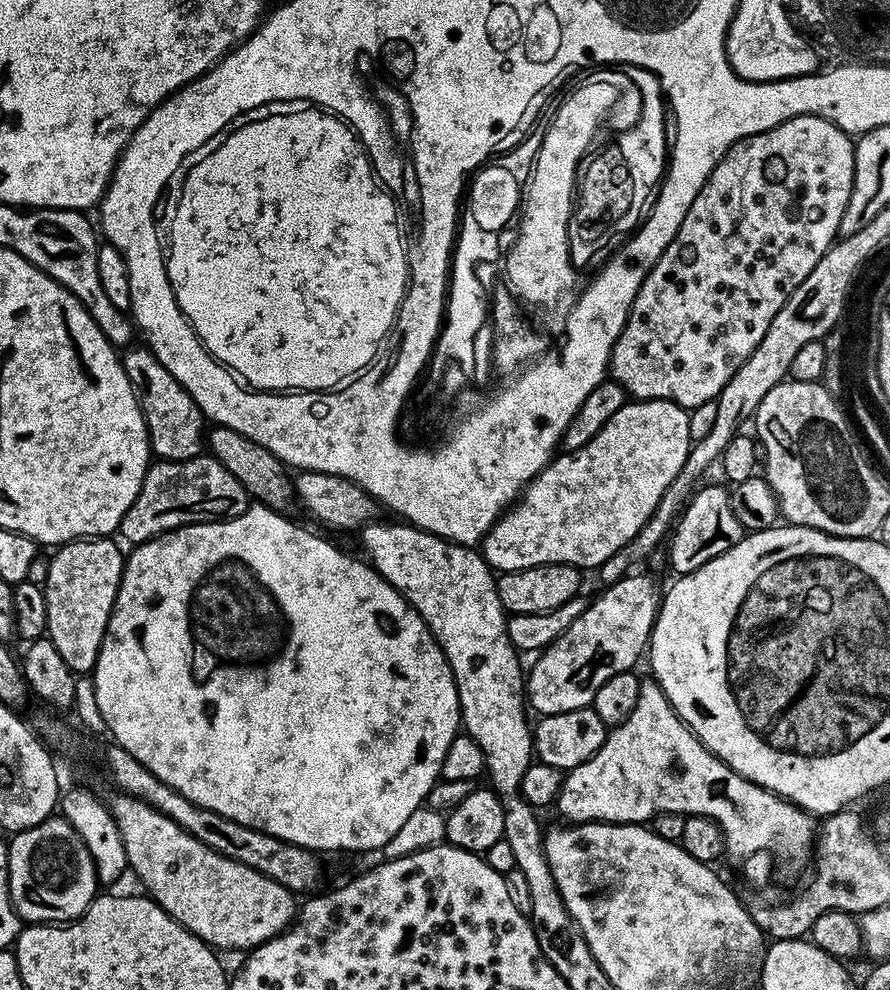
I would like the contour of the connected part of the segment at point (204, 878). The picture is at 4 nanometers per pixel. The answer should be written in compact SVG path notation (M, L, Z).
M116 794L116 797L110 800L110 807L114 822L118 822L118 830L122 834L122 844L126 846L131 875L136 875L144 883L143 891L155 900L158 906L162 906L166 914L170 914L198 939L211 944L213 949L254 949L259 944L265 944L270 938L279 936L296 919L297 897L290 890L286 890L286 886L274 882L274 878L266 878L266 874L210 850L210 846L198 842L194 834L182 830L178 822L138 798Z

